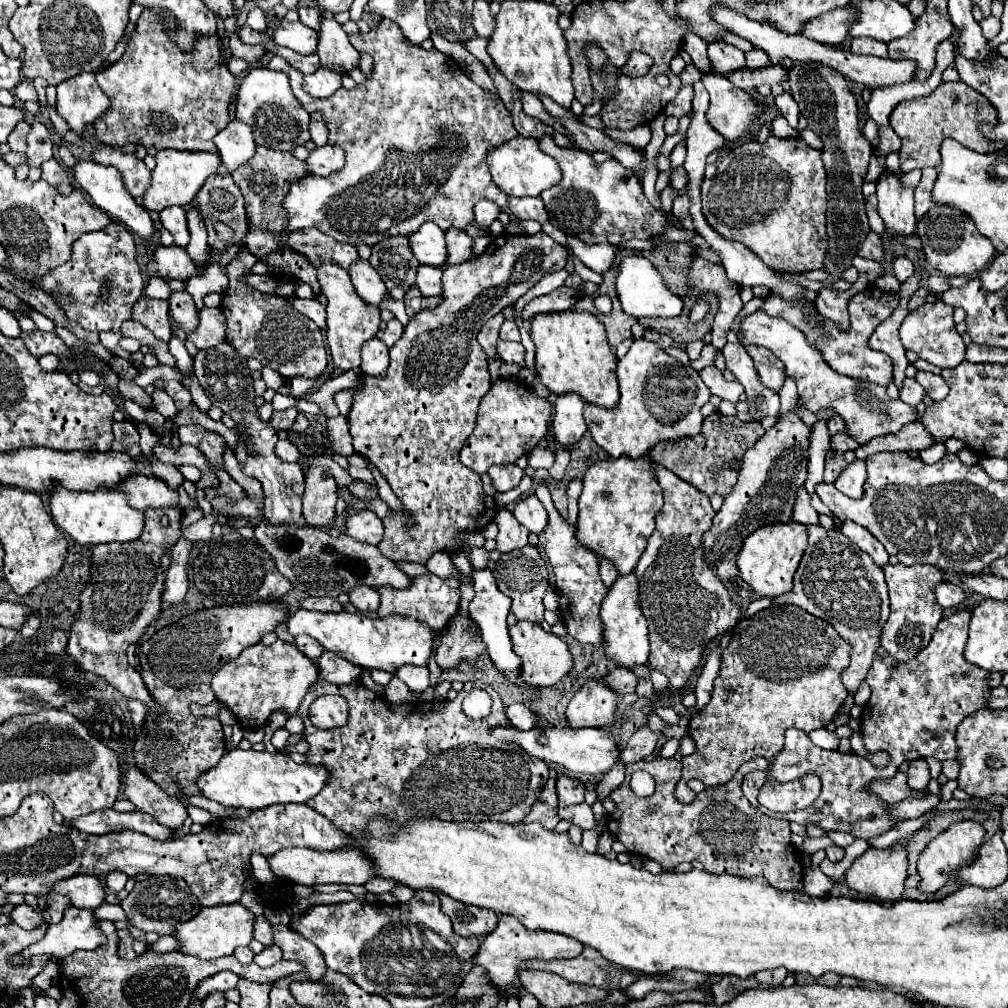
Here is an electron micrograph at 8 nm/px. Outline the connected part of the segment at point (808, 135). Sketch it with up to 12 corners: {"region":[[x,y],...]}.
{"region":[[809,128],[799,132],[798,137],[814,149],[822,149],[822,141]]}

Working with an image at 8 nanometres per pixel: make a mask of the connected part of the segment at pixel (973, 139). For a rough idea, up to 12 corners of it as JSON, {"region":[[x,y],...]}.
{"region":[[963,81],[901,101],[889,117],[901,171],[937,167],[945,135],[977,153],[997,119]]}

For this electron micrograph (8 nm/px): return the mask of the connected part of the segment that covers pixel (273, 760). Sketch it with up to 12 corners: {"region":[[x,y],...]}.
{"region":[[233,749],[197,779],[225,807],[305,803],[321,765]]}

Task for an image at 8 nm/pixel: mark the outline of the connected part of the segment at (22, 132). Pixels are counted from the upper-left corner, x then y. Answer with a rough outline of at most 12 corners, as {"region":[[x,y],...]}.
{"region":[[27,121],[15,125],[7,141],[11,151],[27,151]]}

